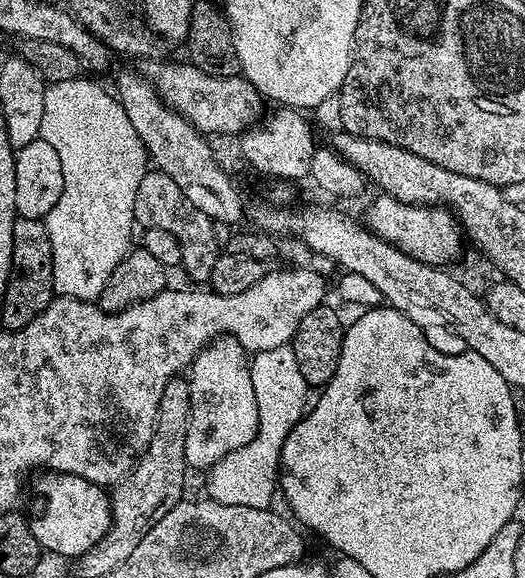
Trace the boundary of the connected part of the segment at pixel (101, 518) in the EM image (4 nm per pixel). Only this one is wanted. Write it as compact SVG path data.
M41 472L33 482L33 499L29 502L31 536L42 551L61 553L68 560L86 554L109 531L113 519L113 503L106 487L95 484L83 476Z

